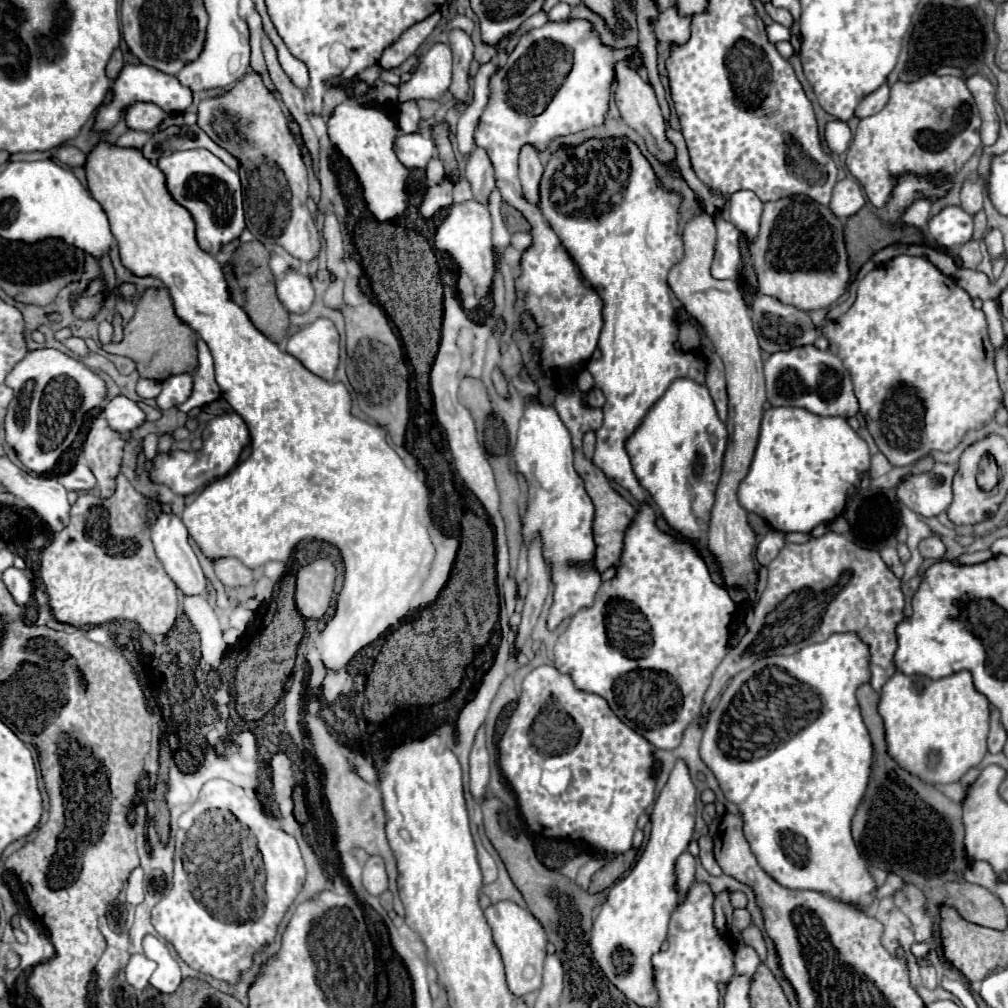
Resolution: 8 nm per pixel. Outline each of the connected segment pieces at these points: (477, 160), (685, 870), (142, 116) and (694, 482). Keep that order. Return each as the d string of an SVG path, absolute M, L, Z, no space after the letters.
M474 149L468 163L466 163L466 171L464 171L466 181L472 187L474 199L482 205L488 205L488 195L494 189L494 169L490 165L490 159L486 157L484 149Z
M688 851L682 853L682 857L678 859L678 893L680 893L680 899L686 895L686 889L690 889L690 885L694 883L694 865L696 865L696 859Z
M138 103L126 111L126 123L130 129L136 131L154 131L162 121L164 121L164 113L162 109L158 109L158 105Z
M676 379L626 441L640 485L650 493L668 525L688 539L698 539L708 529L726 441L728 431L716 413L708 387L692 379Z

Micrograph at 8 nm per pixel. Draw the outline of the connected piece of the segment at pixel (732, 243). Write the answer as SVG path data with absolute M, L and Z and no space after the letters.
M720 215L714 217L716 223L716 255L712 263L712 275L718 279L738 279L740 271L740 233L732 223L724 221Z

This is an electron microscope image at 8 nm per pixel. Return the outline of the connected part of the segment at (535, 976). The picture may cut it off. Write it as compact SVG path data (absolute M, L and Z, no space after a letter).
M512 901L494 903L484 911L484 915L494 933L494 943L504 961L508 989L516 997L538 991L542 987L542 965L546 957L546 933L540 921L528 909L522 909Z

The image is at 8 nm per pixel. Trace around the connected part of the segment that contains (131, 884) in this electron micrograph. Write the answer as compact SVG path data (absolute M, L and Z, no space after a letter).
M138 867L138 869L134 869L132 871L132 875L130 875L130 879L128 879L128 887L126 887L126 899L128 899L128 903L132 903L132 905L140 905L142 901L144 901L144 873L142 873L142 869Z

